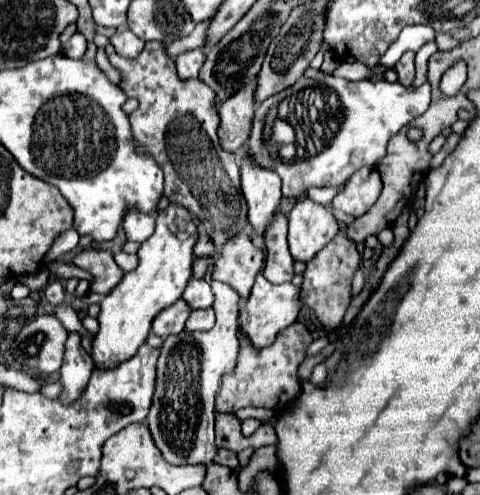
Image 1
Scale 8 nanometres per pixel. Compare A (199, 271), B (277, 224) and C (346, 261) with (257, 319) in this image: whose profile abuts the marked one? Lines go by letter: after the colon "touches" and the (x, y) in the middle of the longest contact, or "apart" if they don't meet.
A: apart
B: touches (273, 282)
C: touches (300, 295)

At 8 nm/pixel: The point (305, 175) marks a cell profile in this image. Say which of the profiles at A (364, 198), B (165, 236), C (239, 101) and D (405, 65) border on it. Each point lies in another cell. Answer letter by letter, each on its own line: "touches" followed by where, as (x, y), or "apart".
A: touches (355, 172)
B: apart
C: touches (250, 131)
D: touches (403, 84)

